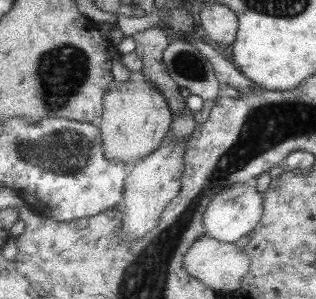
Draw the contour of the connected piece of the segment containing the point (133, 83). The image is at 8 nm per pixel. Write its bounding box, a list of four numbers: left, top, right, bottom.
[99,76,175,167]

